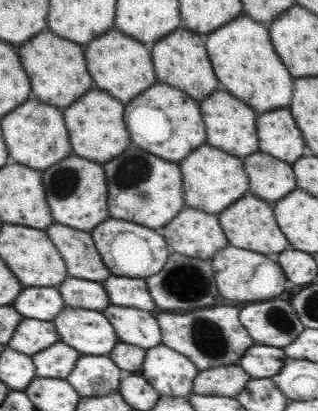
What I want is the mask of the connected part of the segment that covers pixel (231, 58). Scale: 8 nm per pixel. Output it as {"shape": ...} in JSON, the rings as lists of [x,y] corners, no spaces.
{"shape":[[[242,16],[203,37],[220,88],[251,107],[255,115],[287,108],[293,91],[291,74],[275,53],[265,27],[267,26],[259,25],[249,16]]]}

